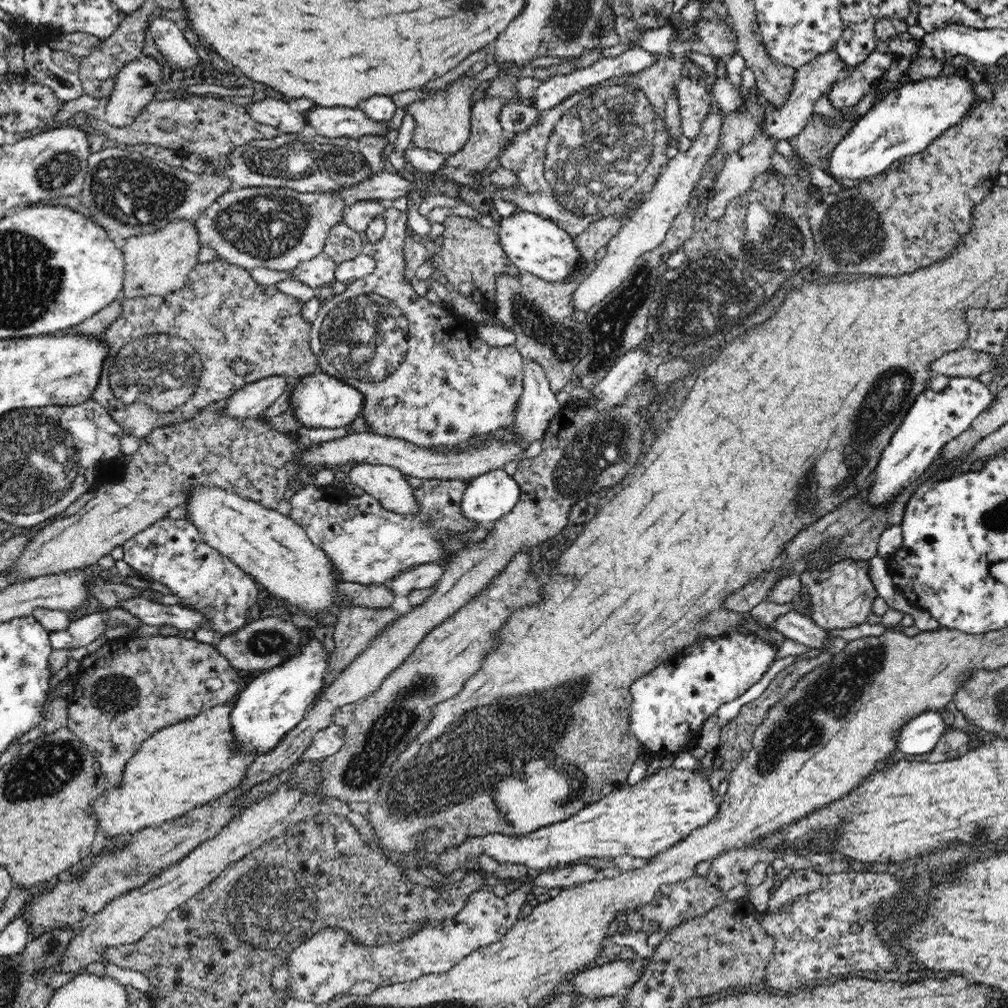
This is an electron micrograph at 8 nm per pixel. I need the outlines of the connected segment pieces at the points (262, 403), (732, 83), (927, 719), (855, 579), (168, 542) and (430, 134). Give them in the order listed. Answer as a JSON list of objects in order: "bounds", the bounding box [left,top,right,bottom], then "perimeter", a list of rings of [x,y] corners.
[{"bounds":[223,375,290,419],"perimeter":[[[274,375],[246,384],[225,400],[223,412],[228,417],[254,419],[271,406],[276,398],[284,394],[284,387],[290,380],[284,375]]]},{"bounds":[709,52,745,116],"perimeter":[[[739,52],[734,53],[726,60],[726,76],[724,78],[713,77],[712,85],[709,85],[712,96],[716,99],[720,111],[724,116],[738,110],[744,95],[741,93],[742,71],[745,68],[745,60]]]},{"bounds":[895,710,948,758],"perimeter":[[[926,710],[899,728],[895,736],[896,749],[907,755],[925,758],[934,751],[936,743],[948,729],[939,710]]]},{"bounds":[798,558,879,631],"perimeter":[[[853,558],[842,559],[826,570],[804,571],[800,573],[801,590],[798,597],[802,593],[809,595],[809,606],[812,606],[810,618],[824,631],[852,628],[867,622],[869,614],[873,612],[872,602],[879,596],[868,574],[868,560]]]},{"bounds":[122,516,261,640],"perimeter":[[[168,516],[162,517],[160,520],[156,520],[154,524],[146,526],[136,536],[130,537],[130,540],[123,544],[122,550],[124,562],[137,575],[148,576],[154,582],[168,586],[171,594],[179,598],[180,607],[204,614],[204,617],[210,623],[210,630],[216,632],[216,640],[220,640],[227,635],[237,634],[256,617],[261,594],[255,578],[204,542],[198,527],[192,521],[186,518],[175,520]]]},{"bounds":[406,62,518,156],"perimeter":[[[512,62],[493,63],[487,65],[480,73],[473,77],[462,74],[454,82],[444,89],[436,90],[433,95],[426,99],[420,99],[407,106],[406,112],[410,113],[415,120],[412,146],[425,150],[432,150],[444,156],[452,156],[458,153],[466,145],[471,133],[471,94],[484,81],[492,78],[508,68],[518,68]]]}]

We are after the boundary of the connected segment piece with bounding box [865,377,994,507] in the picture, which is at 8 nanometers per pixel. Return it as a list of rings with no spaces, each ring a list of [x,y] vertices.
[[[950,377],[943,390],[935,392],[928,388],[921,392],[892,435],[876,470],[870,474],[865,487],[868,489],[866,501],[874,507],[895,501],[902,489],[925,472],[947,442],[962,434],[978,415],[990,408],[993,397],[984,383],[972,377]]]

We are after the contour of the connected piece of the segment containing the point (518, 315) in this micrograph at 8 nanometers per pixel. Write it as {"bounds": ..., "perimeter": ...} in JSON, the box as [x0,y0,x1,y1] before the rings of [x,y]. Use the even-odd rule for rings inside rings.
{"bounds":[494,273,587,394],"perimeter":[[[522,273],[520,277],[499,275],[496,280],[494,315],[512,328],[515,333],[513,345],[517,351],[526,360],[538,361],[542,365],[550,388],[556,394],[568,389],[576,364],[587,353],[586,339],[581,331],[582,322],[570,319],[575,312],[571,298],[582,281],[576,278],[565,283],[551,283],[530,273]]]}

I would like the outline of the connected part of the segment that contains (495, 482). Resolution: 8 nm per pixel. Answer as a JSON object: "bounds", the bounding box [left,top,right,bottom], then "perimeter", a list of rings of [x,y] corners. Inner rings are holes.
{"bounds":[462,469,520,525],"perimeter":[[[504,469],[490,470],[467,483],[462,513],[478,522],[491,525],[510,512],[520,500],[520,485]]]}

